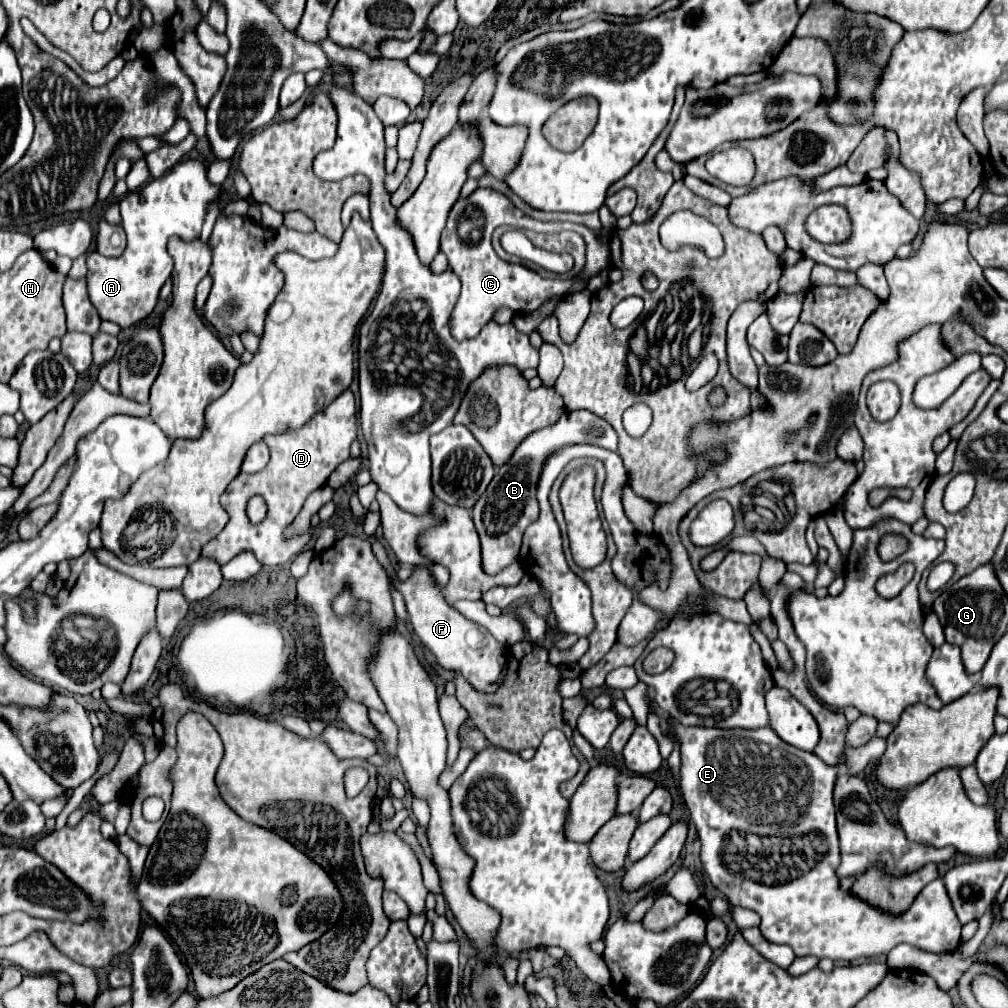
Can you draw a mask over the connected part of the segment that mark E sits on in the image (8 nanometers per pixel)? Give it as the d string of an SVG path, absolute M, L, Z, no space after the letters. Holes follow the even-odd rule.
M671 720L671 726L675 728L675 736L681 742L681 788L683 788L683 800L691 812L689 820L691 824L695 824L699 840L701 840L701 862L703 862L703 872L707 874L707 878L711 880L711 884L721 890L731 904L735 906L743 906L749 908L753 912L757 912L761 916L761 932L769 942L775 944L787 944L793 948L793 952L797 956L817 956L817 958L831 958L831 960L847 960L847 962L855 962L855 960L863 960L863 958L871 958L871 956L879 956L879 954L887 954L891 948L895 948L895 944L907 942L913 944L921 950L927 952L953 952L959 946L959 918L955 916L955 910L951 908L951 900L947 896L947 888L943 884L941 878L935 878L933 882L929 882L919 896L915 898L913 906L903 912L901 916L891 916L885 912L879 912L879 908L869 906L867 902L855 898L851 892L841 892L839 890L839 878L835 874L841 858L839 858L839 838L837 838L837 828L835 828L835 806L833 806L833 786L839 774L837 766L829 766L823 764L823 760L819 760L813 752L803 752L795 746L783 744L783 740L779 740L779 736L771 730L771 728L759 728L759 730L719 730L719 728L685 728L681 724L677 724L675 720ZM779 818L791 818L791 822L783 822L783 826L779 826ZM801 828L829 828L829 836L827 834L805 834L801 836Z

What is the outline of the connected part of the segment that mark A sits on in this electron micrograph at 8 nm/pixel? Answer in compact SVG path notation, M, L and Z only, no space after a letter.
M185 160L177 162L171 170L167 170L163 176L147 182L143 188L129 192L121 202L121 218L123 218L123 230L127 234L127 248L119 258L105 258L99 252L91 252L87 258L87 286L89 286L89 298L93 306L97 308L101 320L109 320L119 324L121 328L129 328L137 322L141 322L145 316L149 316L157 304L159 290L165 284L165 280L171 276L173 260L167 254L167 242L173 234L179 234L183 240L191 240L199 236L207 202L219 198L221 186L213 186L207 180L207 168L199 160Z

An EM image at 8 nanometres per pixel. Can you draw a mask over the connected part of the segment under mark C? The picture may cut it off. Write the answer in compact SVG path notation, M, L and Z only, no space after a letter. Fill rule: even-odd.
M477 188L471 196L459 198L447 218L447 226L441 234L441 252L449 260L449 270L455 272L461 280L461 296L451 312L449 318L449 330L455 340L467 340L481 332L481 328L493 318L493 312L501 306L511 308L515 314L531 314L541 304L549 302L553 296L565 298L569 294L577 294L585 288L587 280L605 270L611 264L611 252L609 252L609 232L591 232L591 228L585 228L581 224L571 222L539 222L531 216L523 214L519 208L507 200L497 190L491 188ZM497 226L513 226L513 228L531 228L539 232L559 232L559 230L573 230L579 232L587 242L587 264L581 270L577 278L569 280L543 280L537 276L537 272L527 270L519 264L507 264L503 262L493 246L491 246L491 234Z

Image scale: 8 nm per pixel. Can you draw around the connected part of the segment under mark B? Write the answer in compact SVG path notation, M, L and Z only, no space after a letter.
M579 410L579 412L563 414L555 424L533 432L521 442L521 446L515 450L511 460L499 468L499 472L493 476L491 484L487 486L487 492L477 500L477 506L473 506L471 510L475 528L481 538L483 572L493 576L503 568L507 568L509 564L517 562L521 536L525 528L539 514L535 492L537 492L537 480L541 476L541 466L551 452L557 452L559 448L569 444L595 444L607 450L617 450L617 432L603 418Z

